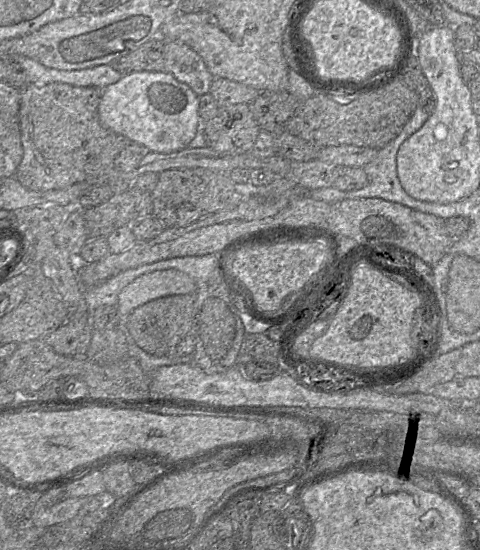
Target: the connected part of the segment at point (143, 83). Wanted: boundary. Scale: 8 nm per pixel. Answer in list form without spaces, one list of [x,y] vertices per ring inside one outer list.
[[[135,71],[102,89],[98,118],[107,129],[127,138],[131,144],[144,146],[152,152],[172,153],[188,147],[202,123],[198,112],[199,96],[186,84],[166,71]]]

